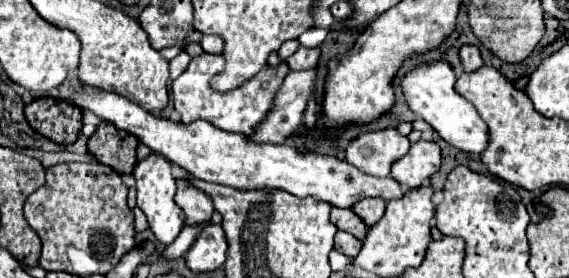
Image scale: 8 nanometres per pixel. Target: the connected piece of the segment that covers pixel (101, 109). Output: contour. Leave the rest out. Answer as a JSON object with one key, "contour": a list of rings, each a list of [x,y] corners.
{"contour":[[[86,89],[78,93],[76,105],[82,109],[92,111],[98,115],[102,121],[114,123],[118,129],[132,133],[138,137],[140,143],[150,147],[156,155],[166,157],[170,163],[180,165],[186,169],[190,175],[202,179],[202,181],[212,181],[220,185],[228,185],[234,189],[250,191],[250,189],[280,189],[288,191],[296,197],[314,197],[318,201],[326,201],[334,207],[348,209],[356,201],[364,197],[380,197],[384,201],[400,199],[404,195],[402,185],[394,181],[392,177],[380,179],[366,175],[352,167],[348,161],[340,161],[330,155],[320,155],[316,151],[308,153],[298,153],[292,145],[282,143],[282,145],[256,145],[246,139],[246,135],[240,133],[224,133],[222,129],[216,129],[208,121],[194,121],[194,123],[174,123],[170,119],[156,117],[130,99],[116,95],[116,93],[106,93],[98,89]]]}

